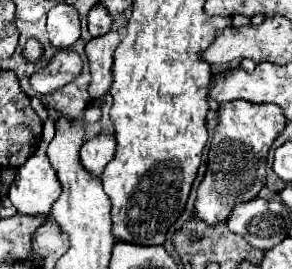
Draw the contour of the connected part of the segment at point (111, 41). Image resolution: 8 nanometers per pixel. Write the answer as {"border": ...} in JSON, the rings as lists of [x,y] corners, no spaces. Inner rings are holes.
{"border":[[[110,30],[104,36],[92,38],[84,48],[88,62],[90,62],[90,74],[92,74],[92,82],[88,86],[88,92],[90,92],[92,98],[104,96],[110,90],[110,84],[112,84],[112,54],[114,54],[118,42],[120,42],[118,32]]]}

